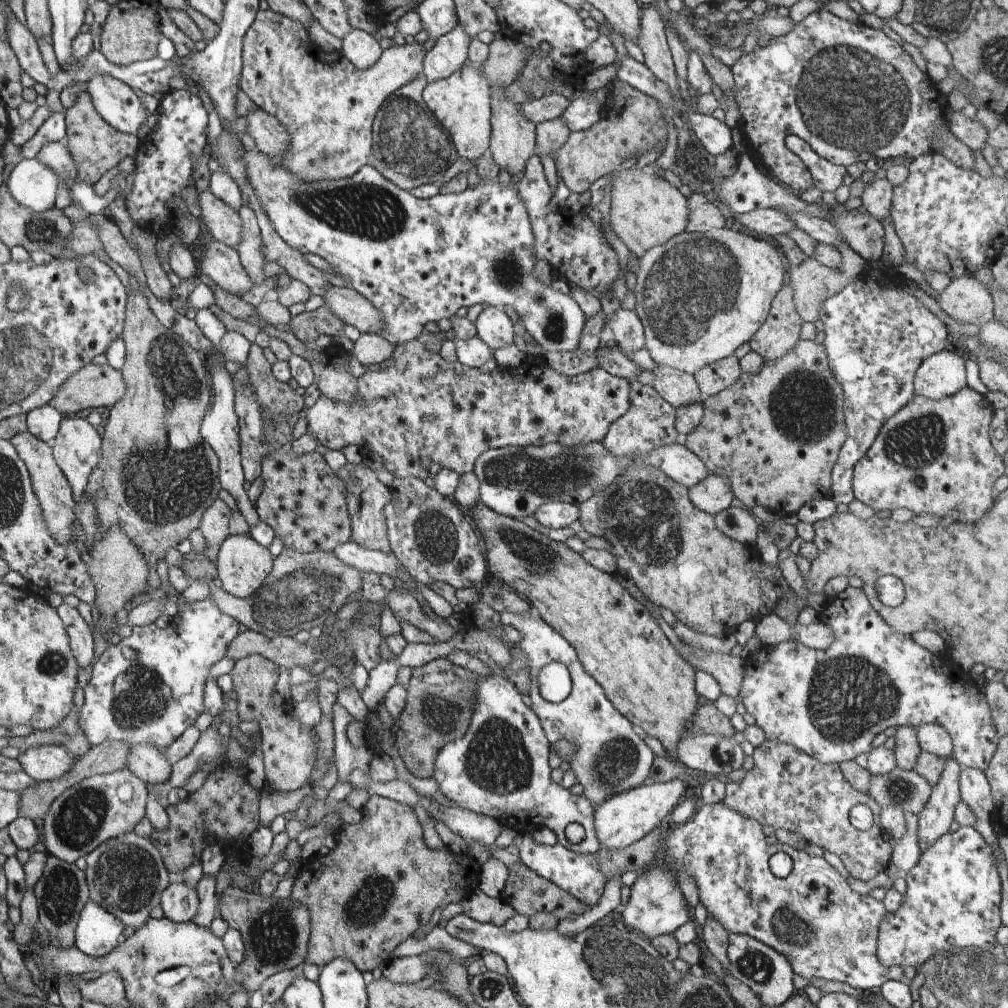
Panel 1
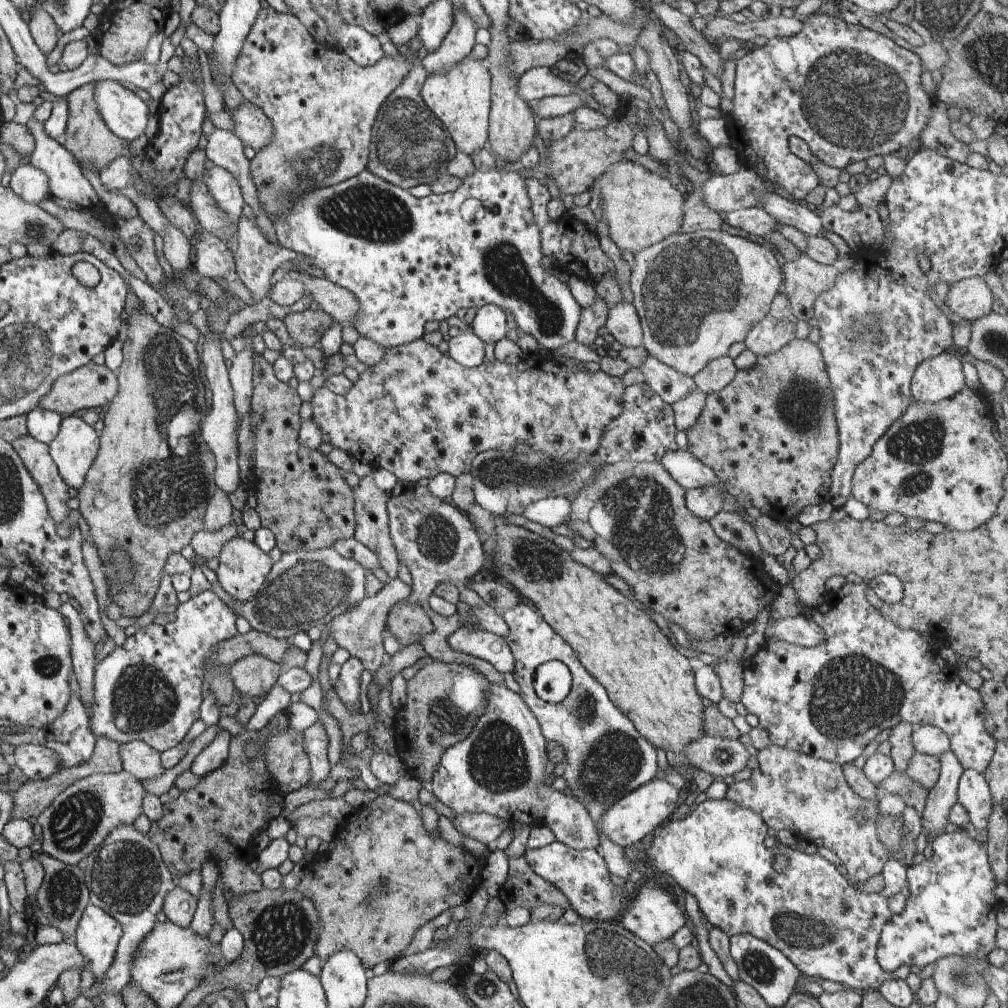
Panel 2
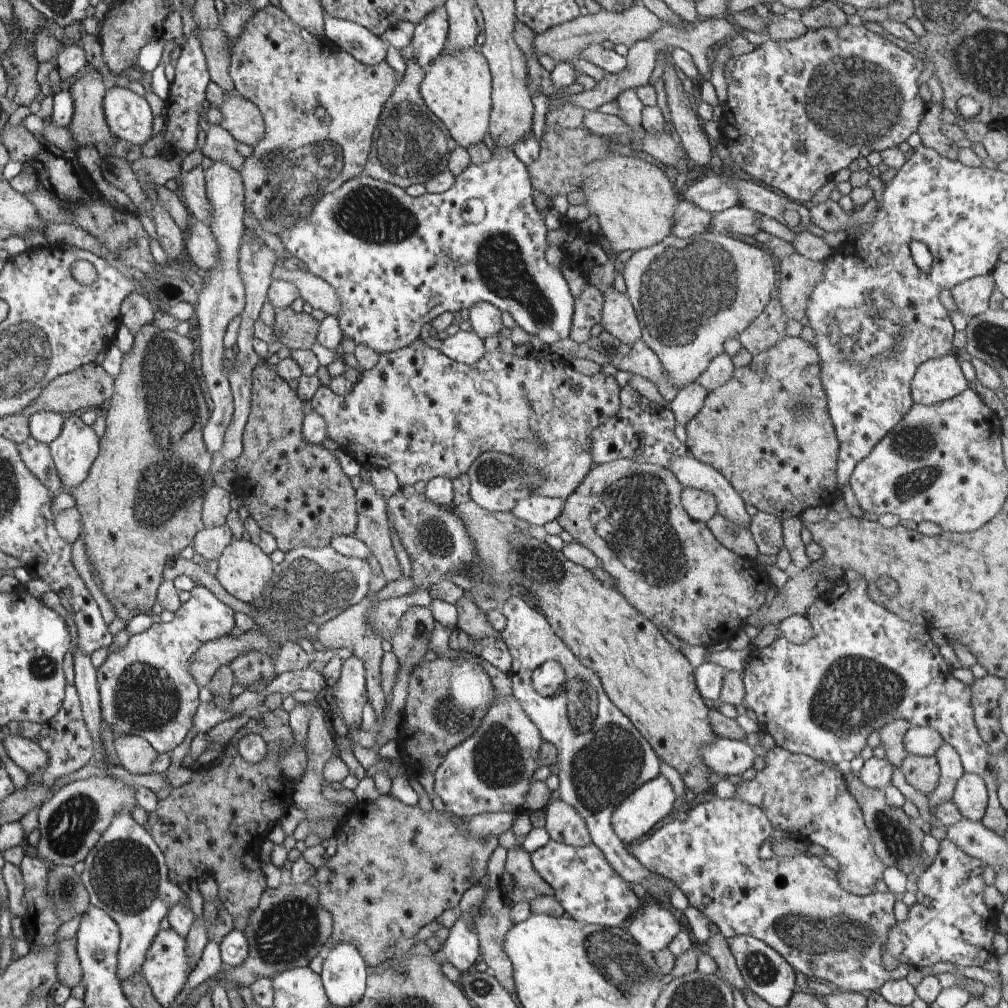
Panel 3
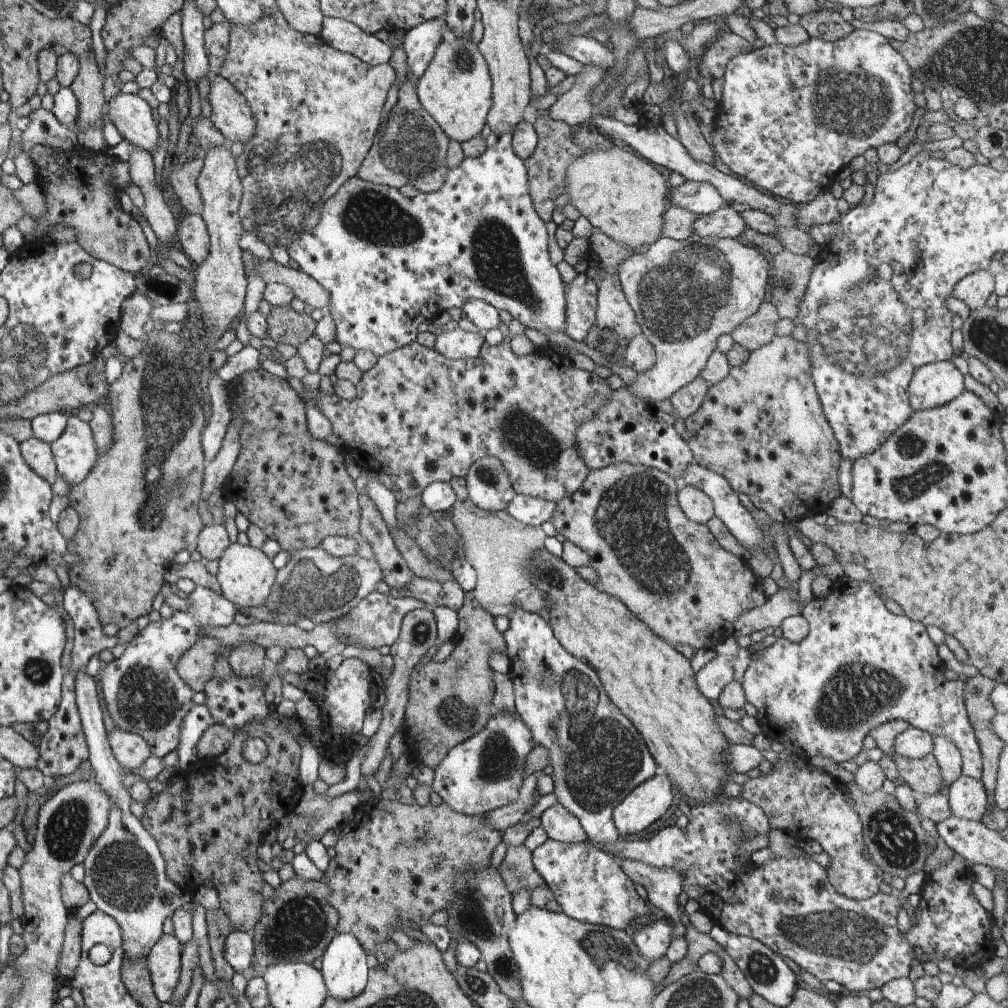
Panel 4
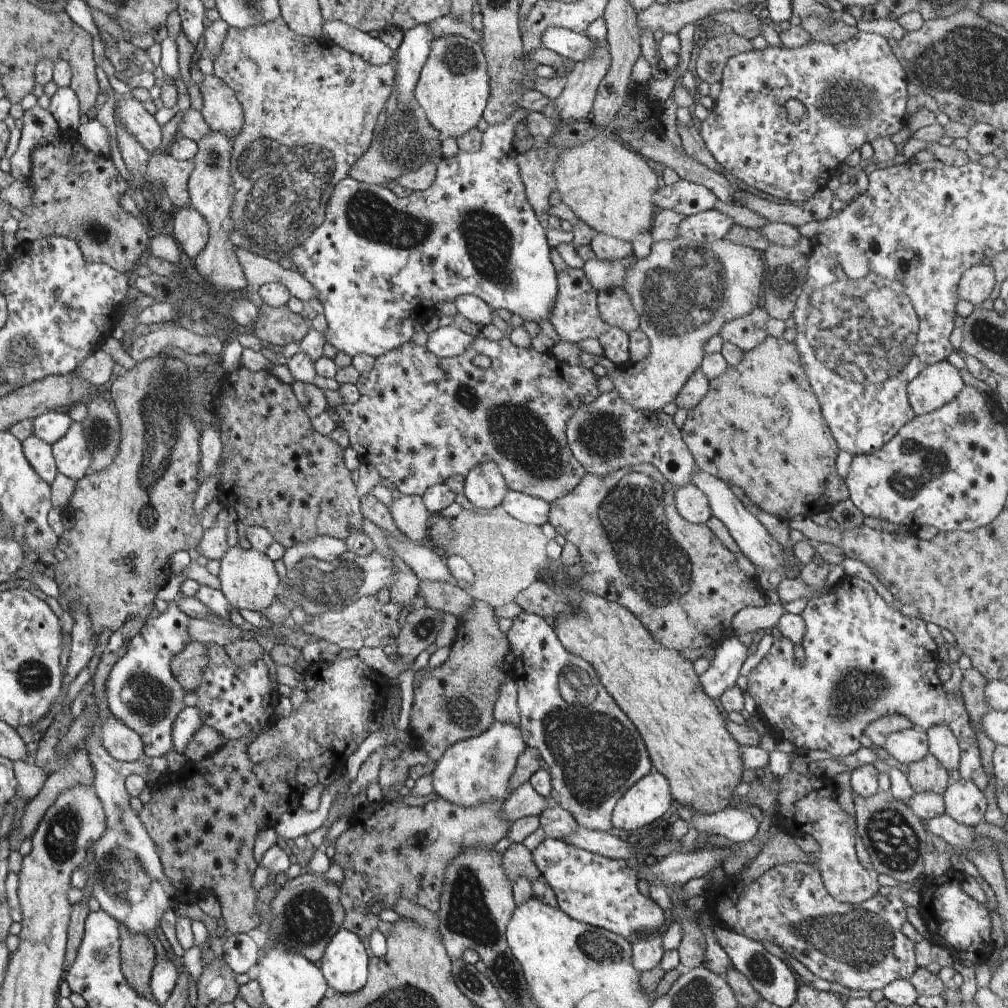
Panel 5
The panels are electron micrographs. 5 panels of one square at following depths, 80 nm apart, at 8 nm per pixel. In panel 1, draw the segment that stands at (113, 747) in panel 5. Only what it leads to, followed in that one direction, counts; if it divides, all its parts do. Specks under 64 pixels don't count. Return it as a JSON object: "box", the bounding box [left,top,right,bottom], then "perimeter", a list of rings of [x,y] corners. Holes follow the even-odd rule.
{"box":[126,743,171,784],"perimeter":[[[137,743],[130,746],[126,769],[146,784],[162,784],[171,778],[171,765],[164,752],[148,744]]]}

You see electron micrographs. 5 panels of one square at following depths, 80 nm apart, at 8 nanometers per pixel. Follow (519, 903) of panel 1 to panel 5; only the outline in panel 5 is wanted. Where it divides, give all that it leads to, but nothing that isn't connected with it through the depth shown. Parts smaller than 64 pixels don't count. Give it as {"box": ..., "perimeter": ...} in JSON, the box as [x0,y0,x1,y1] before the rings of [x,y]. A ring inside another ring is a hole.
{"box":[502,843,541,883],"perimeter":[[[514,843],[504,853],[502,858],[506,876],[515,883],[518,878],[526,876],[531,882],[537,880],[541,874],[534,865],[532,854],[523,843]]]}

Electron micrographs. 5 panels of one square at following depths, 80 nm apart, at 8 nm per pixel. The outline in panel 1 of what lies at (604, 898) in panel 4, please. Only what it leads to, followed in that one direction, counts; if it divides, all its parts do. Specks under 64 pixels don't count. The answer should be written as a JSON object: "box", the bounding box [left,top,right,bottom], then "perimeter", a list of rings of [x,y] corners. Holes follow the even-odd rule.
{"box":[515,832,606,908],"perimeter":[[[531,832],[517,833],[515,843],[518,846],[520,862],[526,864],[528,868],[534,870],[541,877],[546,877],[556,886],[580,899],[587,908],[596,906],[604,892],[606,883],[606,878],[598,868],[596,854],[578,854],[568,850],[568,848],[564,848],[560,843],[554,845],[538,844],[532,838]]]}

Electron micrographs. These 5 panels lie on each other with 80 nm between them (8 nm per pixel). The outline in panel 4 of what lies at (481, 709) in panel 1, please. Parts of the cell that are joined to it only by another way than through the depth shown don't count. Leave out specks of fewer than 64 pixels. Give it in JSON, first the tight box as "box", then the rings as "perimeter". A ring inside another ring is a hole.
{"box":[431,712,588,843],"perimeter":[[[497,712],[479,735],[458,744],[447,753],[439,767],[434,769],[431,788],[452,811],[467,816],[488,814],[518,800],[518,790],[526,778],[524,762],[535,747],[537,745],[528,726],[517,712]],[[562,804],[550,808],[550,822],[548,826],[541,828],[544,828],[548,839],[551,840],[566,843],[582,843],[588,840],[578,818],[570,814]]]}

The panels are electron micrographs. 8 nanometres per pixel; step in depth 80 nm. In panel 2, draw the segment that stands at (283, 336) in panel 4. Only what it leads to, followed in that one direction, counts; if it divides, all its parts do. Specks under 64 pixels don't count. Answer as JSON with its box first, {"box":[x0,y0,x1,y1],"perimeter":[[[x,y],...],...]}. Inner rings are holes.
{"box":[283,309,335,348],"perimeter":[[[310,309],[304,312],[289,312],[284,316],[283,321],[290,334],[289,346],[294,344],[299,348],[314,347],[335,322],[321,309],[316,312]]]}

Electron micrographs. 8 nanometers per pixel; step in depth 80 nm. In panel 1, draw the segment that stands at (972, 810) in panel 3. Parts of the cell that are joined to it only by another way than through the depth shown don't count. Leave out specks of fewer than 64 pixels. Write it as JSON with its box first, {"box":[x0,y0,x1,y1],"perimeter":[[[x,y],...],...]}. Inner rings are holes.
{"box":[959,767,999,849],"perimeter":[[[961,767],[959,776],[959,795],[961,801],[974,812],[976,832],[990,845],[991,849],[999,847],[998,832],[993,828],[993,800],[990,786],[984,771],[978,768]]]}

